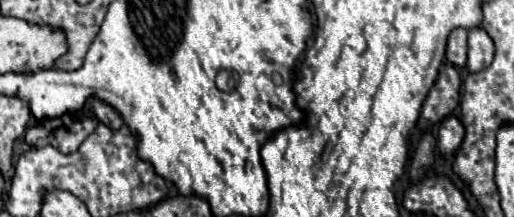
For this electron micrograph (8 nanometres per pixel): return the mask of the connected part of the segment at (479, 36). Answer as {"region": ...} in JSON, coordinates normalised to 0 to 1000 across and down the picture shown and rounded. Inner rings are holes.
{"region":[[[942,129],[911,138],[911,276],[907,313],[914,332],[934,332],[957,286],[957,175]]]}

